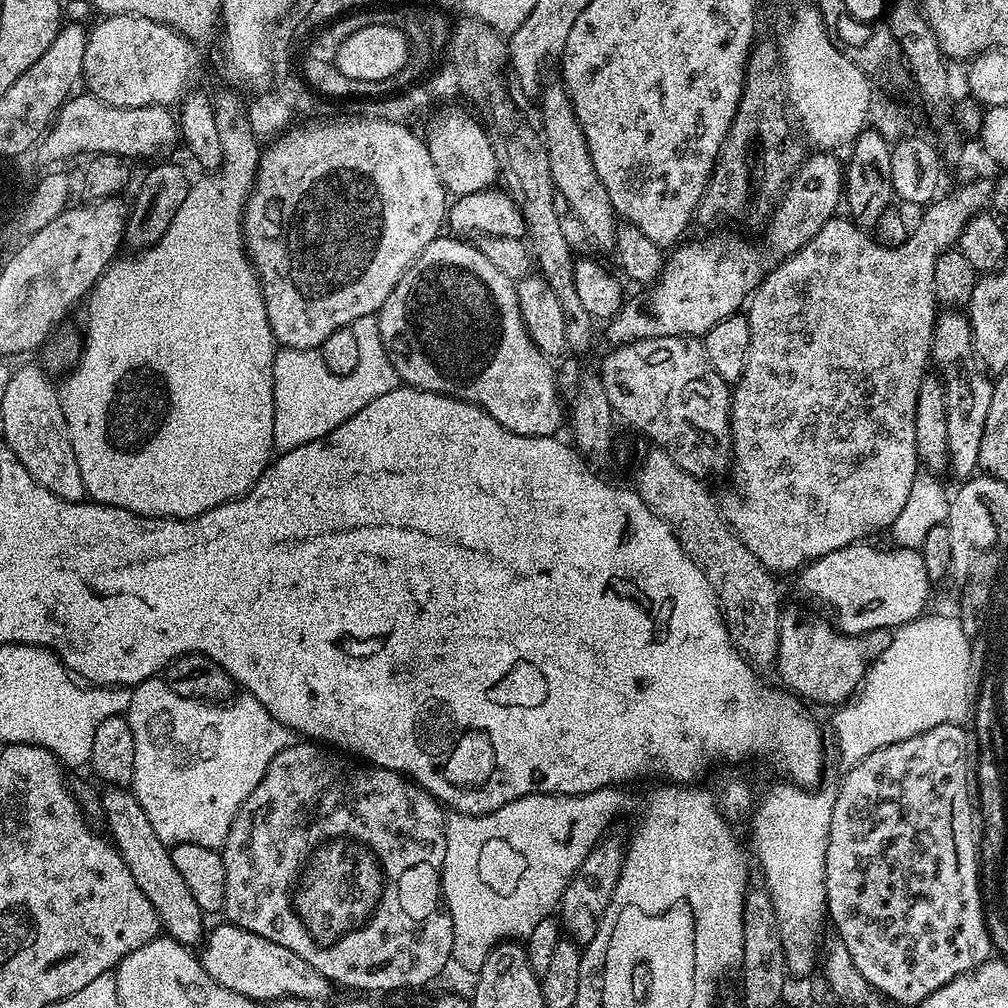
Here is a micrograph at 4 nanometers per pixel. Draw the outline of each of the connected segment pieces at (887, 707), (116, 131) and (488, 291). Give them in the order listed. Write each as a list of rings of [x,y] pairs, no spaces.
[[[921,614],[916,620],[895,629],[891,636],[892,641],[881,650],[880,657],[871,661],[869,673],[854,702],[843,705],[832,720],[832,728],[836,731],[836,748],[840,751],[844,766],[862,762],[862,758],[874,754],[879,748],[914,738],[934,726],[960,724],[964,719],[969,719],[974,704],[974,655],[969,647],[962,645],[960,630],[951,621],[926,620]]]
[[[91,94],[80,95],[65,100],[54,117],[54,123],[39,141],[38,153],[42,159],[68,160],[83,152],[115,152],[126,158],[152,156],[155,152],[166,151],[178,140],[178,120],[171,107],[151,104],[141,108],[112,108],[108,104],[101,104]]]
[[[452,234],[437,236],[436,240],[430,242],[430,246],[426,246],[426,250],[422,250],[422,254],[418,254],[415,262],[404,271],[398,286],[390,290],[390,298],[386,298],[386,302],[379,310],[378,330],[381,332],[382,342],[389,353],[397,377],[407,387],[416,388],[420,392],[437,392],[443,396],[452,396],[456,400],[464,400],[467,404],[476,404],[507,432],[519,436],[556,436],[560,428],[560,412],[556,409],[556,372],[548,365],[551,364],[549,357],[545,356],[528,336],[528,328],[520,313],[520,293],[517,285],[486,258],[484,250],[476,249],[474,245],[466,244],[462,240],[465,239]]]

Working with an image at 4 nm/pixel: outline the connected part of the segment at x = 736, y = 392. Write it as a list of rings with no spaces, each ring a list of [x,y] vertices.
[[[980,180],[977,184],[972,184],[969,188],[961,190],[957,196],[948,196],[945,200],[937,199],[935,202],[929,203],[923,209],[924,221],[920,225],[911,229],[909,238],[906,243],[897,248],[887,248],[882,246],[873,238],[865,229],[857,226],[851,219],[833,218],[826,222],[826,226],[822,226],[822,230],[818,230],[818,234],[814,234],[814,238],[810,238],[810,242],[806,242],[806,246],[802,246],[796,251],[793,256],[781,259],[780,264],[771,269],[765,275],[764,279],[760,281],[759,288],[756,289],[754,295],[751,297],[750,303],[746,308],[746,315],[748,317],[748,325],[750,326],[750,346],[748,347],[748,357],[746,358],[746,366],[744,373],[740,376],[739,380],[735,381],[734,387],[731,389],[732,394],[732,411],[730,413],[730,435],[732,438],[732,447],[730,449],[731,459],[736,459],[736,469],[733,470],[732,476],[736,479],[736,492],[732,492],[724,500],[724,512],[722,508],[722,516],[726,521],[729,528],[736,533],[736,536],[742,542],[742,546],[746,546],[746,550],[750,550],[750,554],[754,554],[757,562],[767,568],[773,574],[779,572],[792,572],[803,569],[805,566],[812,563],[813,560],[818,560],[823,556],[845,548],[847,544],[855,544],[868,538],[871,532],[876,532],[879,528],[884,530],[891,529],[892,523],[898,518],[898,514],[902,511],[902,506],[906,503],[906,498],[909,497],[911,483],[914,482],[918,473],[918,461],[916,459],[916,443],[914,442],[914,418],[918,410],[918,390],[922,386],[924,377],[930,368],[930,353],[932,350],[932,330],[938,315],[938,308],[935,308],[932,303],[937,303],[938,297],[936,295],[936,258],[941,252],[949,251],[959,241],[960,233],[963,232],[965,224],[970,219],[970,214],[976,214],[981,211],[980,208],[989,203],[992,195],[992,184],[989,181]]]

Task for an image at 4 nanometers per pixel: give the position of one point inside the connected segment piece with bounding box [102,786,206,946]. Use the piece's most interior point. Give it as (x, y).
(150, 863)

